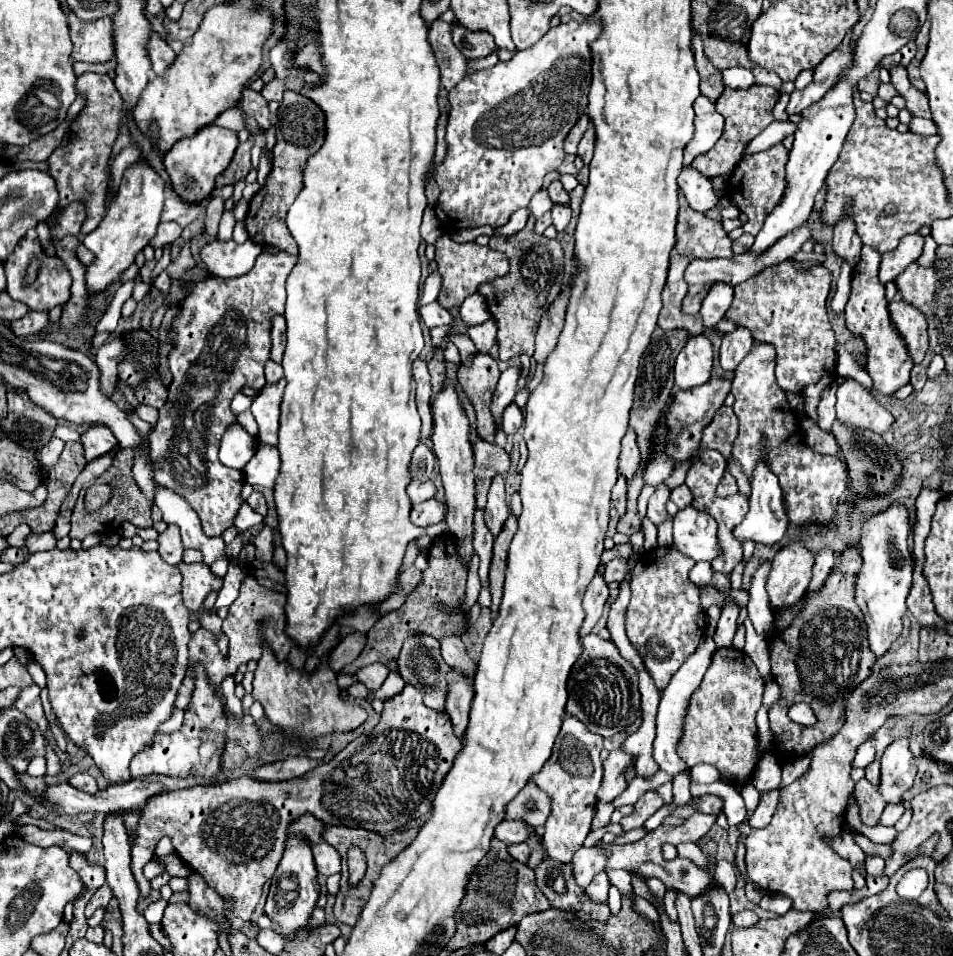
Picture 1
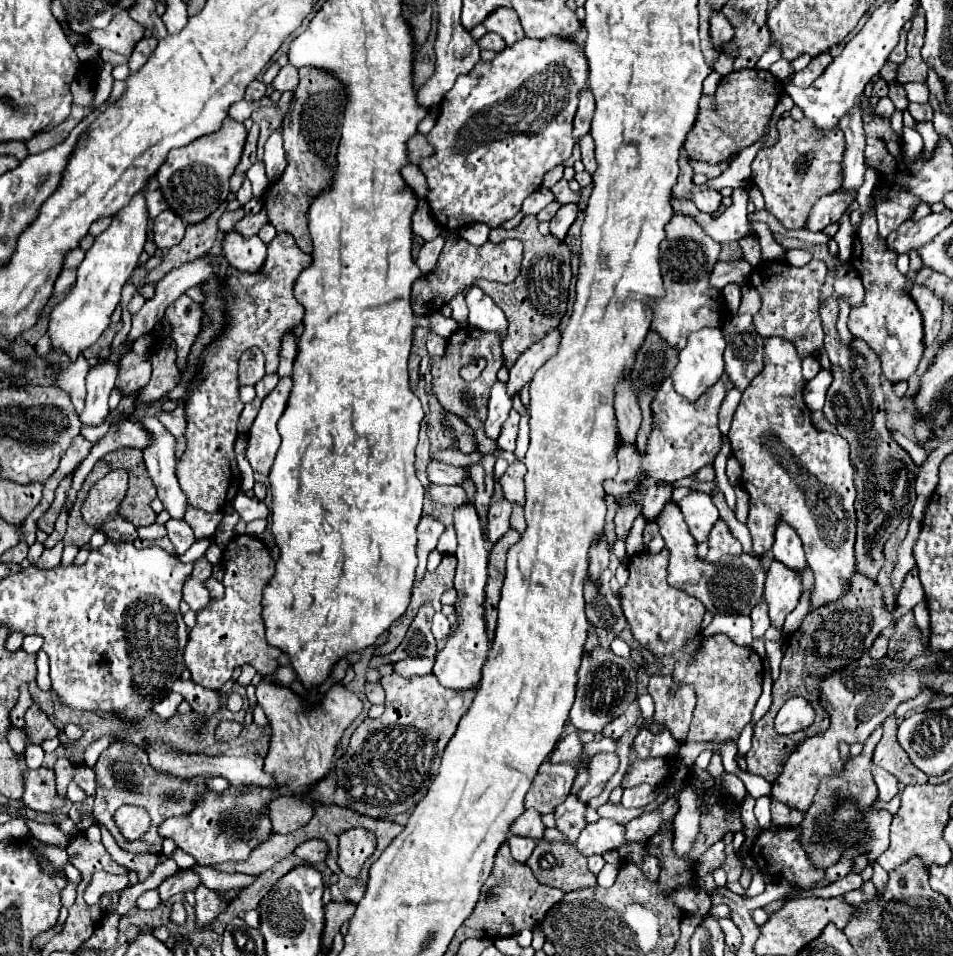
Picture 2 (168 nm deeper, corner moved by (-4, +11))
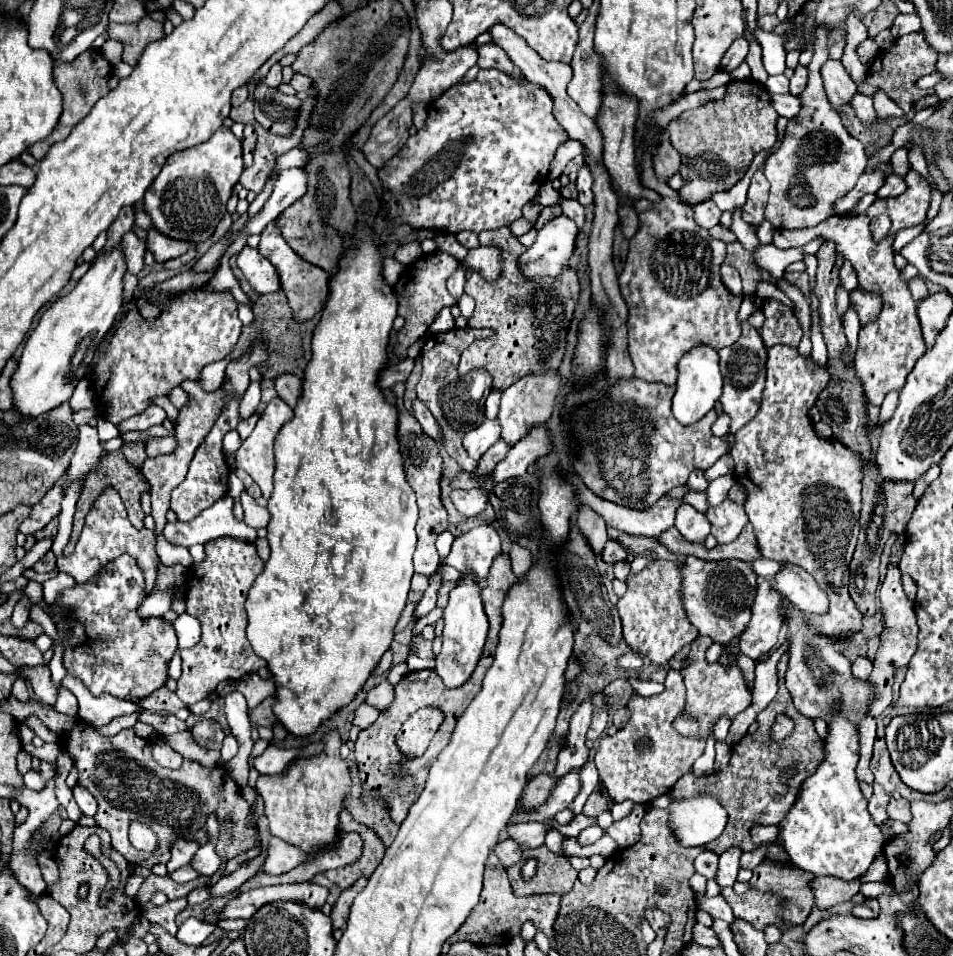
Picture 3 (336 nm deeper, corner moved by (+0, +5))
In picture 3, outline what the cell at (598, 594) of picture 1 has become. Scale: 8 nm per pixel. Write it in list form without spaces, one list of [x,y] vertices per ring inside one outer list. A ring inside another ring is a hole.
[[[578,506],[578,520],[576,520],[578,528],[582,530],[582,534],[588,538],[592,550],[596,552],[596,556],[600,558],[600,552],[604,548],[604,544],[608,542],[606,536],[606,522],[600,514],[596,514],[590,506]]]

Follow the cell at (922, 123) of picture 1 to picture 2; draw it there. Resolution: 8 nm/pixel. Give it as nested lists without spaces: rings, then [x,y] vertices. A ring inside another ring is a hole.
[[[914,82],[912,84],[904,84],[904,90],[906,90],[910,102],[916,102],[918,104],[928,102],[928,88],[926,88],[924,82],[920,82],[920,84],[914,84]]]

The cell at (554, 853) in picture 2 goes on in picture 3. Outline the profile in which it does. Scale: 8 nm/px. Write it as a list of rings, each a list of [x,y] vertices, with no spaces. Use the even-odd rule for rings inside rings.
[[[546,846],[532,850],[530,856],[524,856],[518,864],[510,866],[508,880],[516,896],[530,896],[530,894],[566,894],[570,886],[576,882],[578,872],[568,866],[564,856],[552,854]],[[528,860],[536,862],[536,872],[532,878],[524,878],[522,868]]]

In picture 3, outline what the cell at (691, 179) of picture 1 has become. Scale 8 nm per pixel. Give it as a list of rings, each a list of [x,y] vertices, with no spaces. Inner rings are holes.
[[[712,200],[694,206],[694,220],[698,226],[702,226],[706,230],[720,224],[720,216],[722,216],[722,210]]]

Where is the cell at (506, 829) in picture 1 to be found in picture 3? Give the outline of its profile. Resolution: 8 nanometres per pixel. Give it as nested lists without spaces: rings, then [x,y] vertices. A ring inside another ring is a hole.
[[[524,822],[524,824],[510,824],[508,828],[508,836],[514,838],[522,850],[530,850],[530,848],[540,848],[544,844],[544,836],[546,836],[546,826],[542,822]]]

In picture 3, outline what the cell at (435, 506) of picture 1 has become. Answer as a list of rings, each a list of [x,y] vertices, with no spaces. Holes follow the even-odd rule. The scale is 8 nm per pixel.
[[[454,490],[452,502],[464,516],[478,516],[486,508],[488,494],[486,490]]]

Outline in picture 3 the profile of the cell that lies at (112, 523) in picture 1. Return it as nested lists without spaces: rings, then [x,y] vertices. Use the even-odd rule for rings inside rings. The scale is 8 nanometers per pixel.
[[[116,452],[116,454],[108,454],[108,456],[102,460],[100,468],[98,468],[96,472],[92,472],[92,474],[88,476],[86,484],[84,484],[84,489],[81,492],[80,498],[76,505],[72,536],[70,536],[70,542],[68,542],[68,544],[66,544],[66,548],[64,548],[64,554],[66,554],[66,556],[74,552],[74,546],[76,546],[78,542],[79,536],[85,523],[86,515],[103,491],[102,488],[108,488],[108,486],[120,492],[120,498],[122,498],[122,502],[126,504],[126,510],[130,512],[128,516],[130,516],[130,522],[132,522],[132,526],[134,526],[134,528],[138,528],[138,530],[144,526],[144,524],[142,524],[142,520],[144,520],[144,512],[142,512],[142,508],[140,508],[140,494],[142,494],[144,490],[148,492],[148,488],[150,488],[150,486],[148,486],[146,482],[142,482],[142,480],[140,480],[140,472],[136,472],[136,468],[134,468],[132,464],[128,464],[128,462],[126,462],[126,458],[124,458],[124,454],[122,454],[122,452]]]

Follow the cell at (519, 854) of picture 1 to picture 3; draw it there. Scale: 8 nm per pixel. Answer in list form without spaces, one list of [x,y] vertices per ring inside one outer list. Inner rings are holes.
[[[508,838],[508,840],[498,842],[498,846],[494,846],[494,854],[500,858],[502,866],[508,868],[508,866],[520,862],[520,858],[522,858],[522,848],[520,848],[512,838]]]

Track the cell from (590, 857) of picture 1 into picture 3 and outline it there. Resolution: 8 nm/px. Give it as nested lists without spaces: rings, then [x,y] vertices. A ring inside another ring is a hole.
[[[588,826],[588,828],[584,828],[582,832],[580,832],[580,836],[578,836],[578,842],[582,844],[582,846],[586,846],[586,844],[592,844],[592,842],[596,842],[600,836],[602,836],[604,832],[598,828],[598,826]]]

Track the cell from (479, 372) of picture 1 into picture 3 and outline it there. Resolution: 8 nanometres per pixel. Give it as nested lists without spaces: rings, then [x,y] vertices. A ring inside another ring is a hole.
[[[454,328],[444,334],[432,334],[424,348],[422,348],[422,376],[416,386],[418,398],[424,402],[424,406],[432,412],[436,418],[440,430],[442,430],[442,446],[444,450],[466,470],[472,472],[478,462],[474,462],[464,446],[462,438],[466,432],[470,432],[474,426],[480,426],[484,422],[484,402],[492,388],[492,378],[486,370],[472,372],[470,376],[458,374],[458,360],[464,348],[468,348],[476,338],[490,336],[490,330],[474,330],[474,328]]]

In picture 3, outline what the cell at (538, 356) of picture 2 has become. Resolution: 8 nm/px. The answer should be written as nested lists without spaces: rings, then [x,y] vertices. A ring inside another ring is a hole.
[[[546,372],[542,376],[540,374],[530,374],[524,376],[522,380],[518,380],[514,386],[510,386],[504,394],[502,394],[502,402],[500,402],[500,412],[498,412],[498,420],[502,426],[500,438],[504,442],[510,442],[510,446],[514,446],[518,440],[522,440],[530,428],[544,424],[556,406],[556,400],[560,387],[560,376],[557,372]]]

